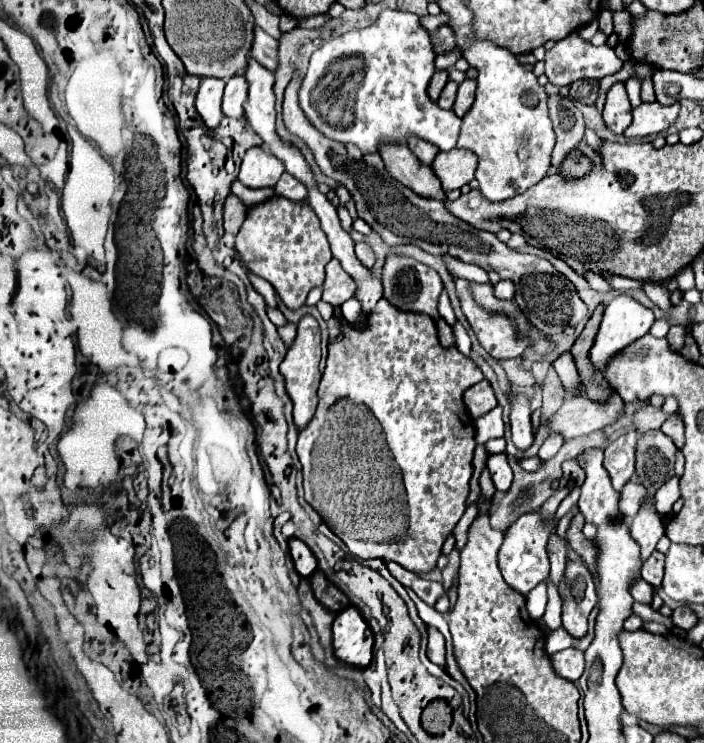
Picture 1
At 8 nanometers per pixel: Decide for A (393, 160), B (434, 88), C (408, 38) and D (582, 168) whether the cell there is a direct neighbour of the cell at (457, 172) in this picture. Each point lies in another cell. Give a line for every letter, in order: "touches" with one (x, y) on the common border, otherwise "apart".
A: touches (437, 179)
B: apart
C: touches (447, 150)
D: apart

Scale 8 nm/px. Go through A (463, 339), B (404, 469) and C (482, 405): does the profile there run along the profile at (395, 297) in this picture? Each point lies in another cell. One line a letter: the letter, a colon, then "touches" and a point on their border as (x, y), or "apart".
A: apart
B: touches (409, 311)
C: apart

